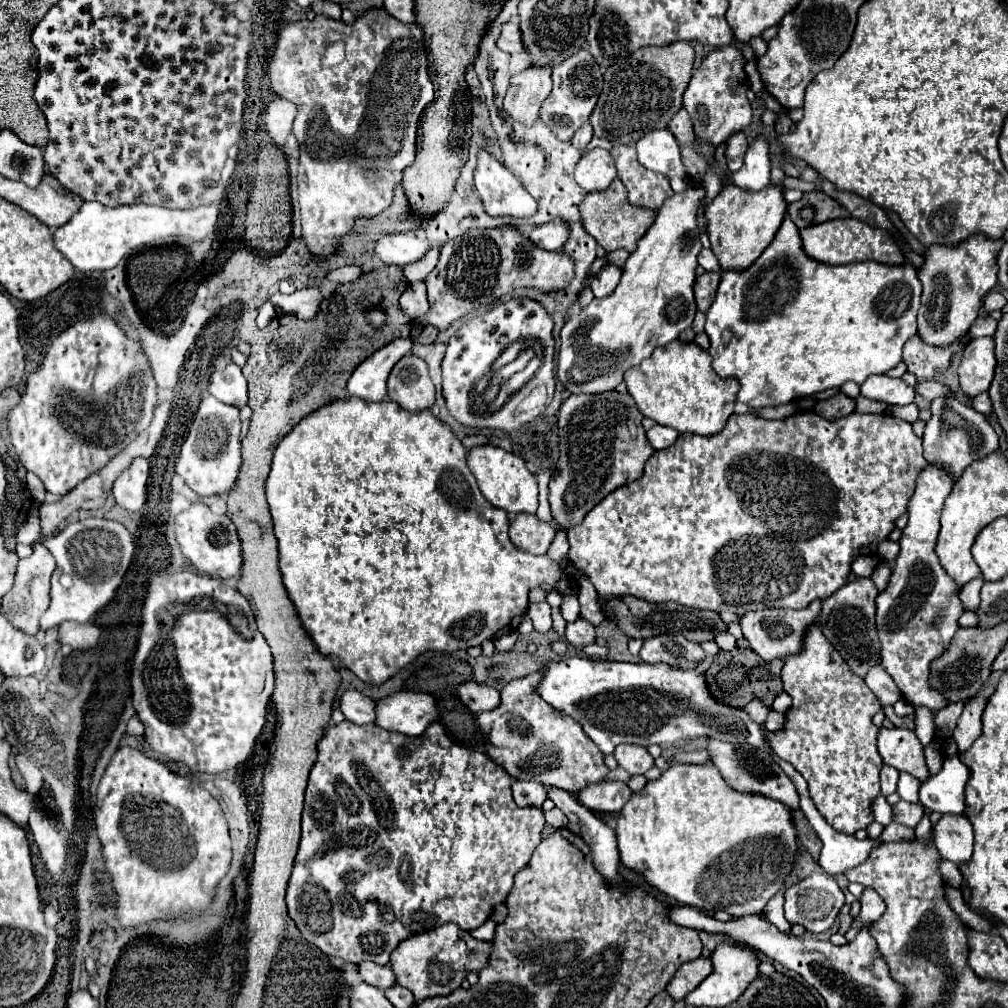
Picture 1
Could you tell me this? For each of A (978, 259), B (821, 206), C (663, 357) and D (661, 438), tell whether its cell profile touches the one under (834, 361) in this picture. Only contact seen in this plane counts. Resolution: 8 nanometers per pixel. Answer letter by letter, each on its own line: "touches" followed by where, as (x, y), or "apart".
A: touches (920, 301)
B: touches (792, 220)
C: touches (723, 377)
D: apart

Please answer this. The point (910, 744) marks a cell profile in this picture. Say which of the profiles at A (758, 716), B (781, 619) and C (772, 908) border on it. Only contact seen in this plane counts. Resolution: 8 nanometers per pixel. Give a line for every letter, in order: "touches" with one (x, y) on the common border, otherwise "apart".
A: apart
B: apart
C: apart

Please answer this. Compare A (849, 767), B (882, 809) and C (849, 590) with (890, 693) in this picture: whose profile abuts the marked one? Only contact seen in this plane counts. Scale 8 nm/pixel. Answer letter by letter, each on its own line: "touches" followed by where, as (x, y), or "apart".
A: touches (872, 691)
B: apart
C: touches (869, 669)

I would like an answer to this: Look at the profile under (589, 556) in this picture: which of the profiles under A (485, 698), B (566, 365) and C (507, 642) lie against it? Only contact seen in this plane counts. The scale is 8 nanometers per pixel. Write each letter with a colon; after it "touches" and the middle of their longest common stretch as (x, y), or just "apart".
A: apart
B: apart
C: apart

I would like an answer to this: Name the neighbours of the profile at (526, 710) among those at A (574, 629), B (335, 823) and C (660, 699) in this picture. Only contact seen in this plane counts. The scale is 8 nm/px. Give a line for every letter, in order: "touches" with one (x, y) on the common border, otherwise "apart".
A: apart
B: touches (498, 765)
C: touches (565, 714)

